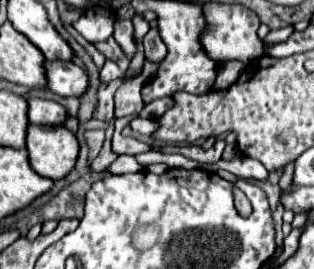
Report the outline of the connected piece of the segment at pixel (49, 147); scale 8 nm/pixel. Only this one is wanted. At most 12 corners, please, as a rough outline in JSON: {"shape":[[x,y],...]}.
{"shape":[[28,125],[30,167],[54,181],[78,157],[64,127]]}

